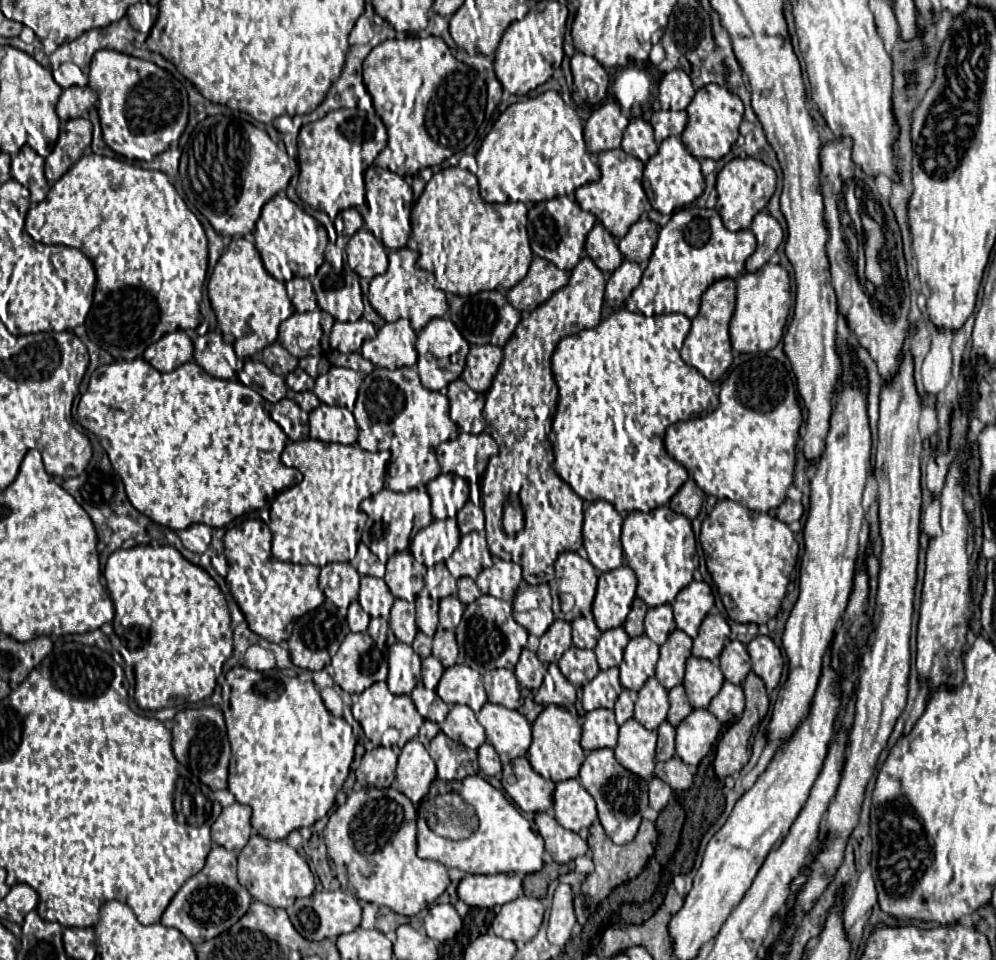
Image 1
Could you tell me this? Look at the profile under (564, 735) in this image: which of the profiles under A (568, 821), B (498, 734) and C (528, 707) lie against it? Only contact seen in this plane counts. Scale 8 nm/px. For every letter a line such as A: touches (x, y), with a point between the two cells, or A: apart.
A: touches (567, 779)
B: touches (531, 740)
C: touches (538, 715)

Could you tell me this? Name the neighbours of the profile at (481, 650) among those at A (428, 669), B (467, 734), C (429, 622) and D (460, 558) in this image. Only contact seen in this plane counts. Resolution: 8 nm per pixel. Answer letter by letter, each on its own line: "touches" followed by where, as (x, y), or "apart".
A: apart
B: apart
C: apart
D: apart

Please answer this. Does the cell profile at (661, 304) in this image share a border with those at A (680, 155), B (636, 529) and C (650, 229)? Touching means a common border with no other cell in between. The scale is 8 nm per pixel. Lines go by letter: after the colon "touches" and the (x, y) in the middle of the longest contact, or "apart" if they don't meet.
A: touches (680, 209)
B: apart
C: touches (653, 247)

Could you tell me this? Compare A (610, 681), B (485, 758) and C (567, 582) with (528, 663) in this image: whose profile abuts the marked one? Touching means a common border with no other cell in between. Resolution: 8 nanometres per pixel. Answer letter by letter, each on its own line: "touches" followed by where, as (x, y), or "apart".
A: apart
B: apart
C: apart

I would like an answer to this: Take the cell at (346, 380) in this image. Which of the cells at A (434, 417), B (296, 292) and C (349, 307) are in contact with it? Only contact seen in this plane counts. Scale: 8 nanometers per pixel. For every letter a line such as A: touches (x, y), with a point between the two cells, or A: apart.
A: touches (357, 392)
B: apart
C: apart

